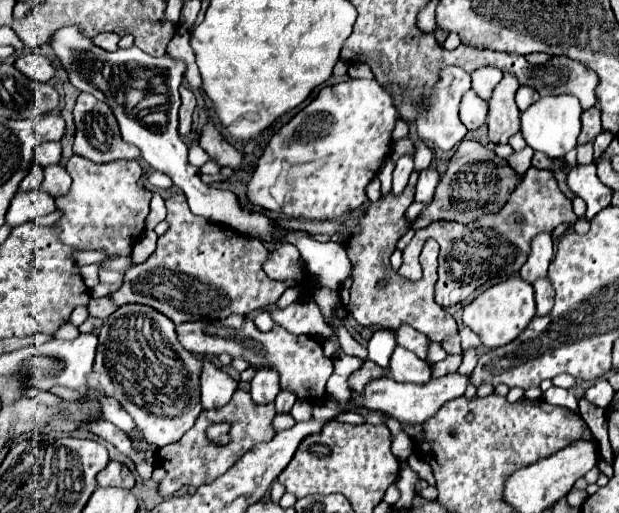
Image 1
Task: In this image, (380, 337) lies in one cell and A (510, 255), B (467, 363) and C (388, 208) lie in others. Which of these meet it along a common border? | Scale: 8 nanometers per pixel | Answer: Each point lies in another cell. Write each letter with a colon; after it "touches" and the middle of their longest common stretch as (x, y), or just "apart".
A: apart
B: apart
C: touches (387, 328)

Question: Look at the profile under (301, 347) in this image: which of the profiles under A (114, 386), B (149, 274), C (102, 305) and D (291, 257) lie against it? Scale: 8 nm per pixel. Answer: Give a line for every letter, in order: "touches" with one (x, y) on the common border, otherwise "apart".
A: touches (182, 345)
B: touches (211, 319)
C: apart
D: apart

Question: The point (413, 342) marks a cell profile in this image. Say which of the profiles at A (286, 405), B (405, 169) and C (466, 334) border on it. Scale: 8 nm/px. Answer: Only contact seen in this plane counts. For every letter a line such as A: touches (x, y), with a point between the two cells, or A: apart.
A: apart
B: apart
C: apart

